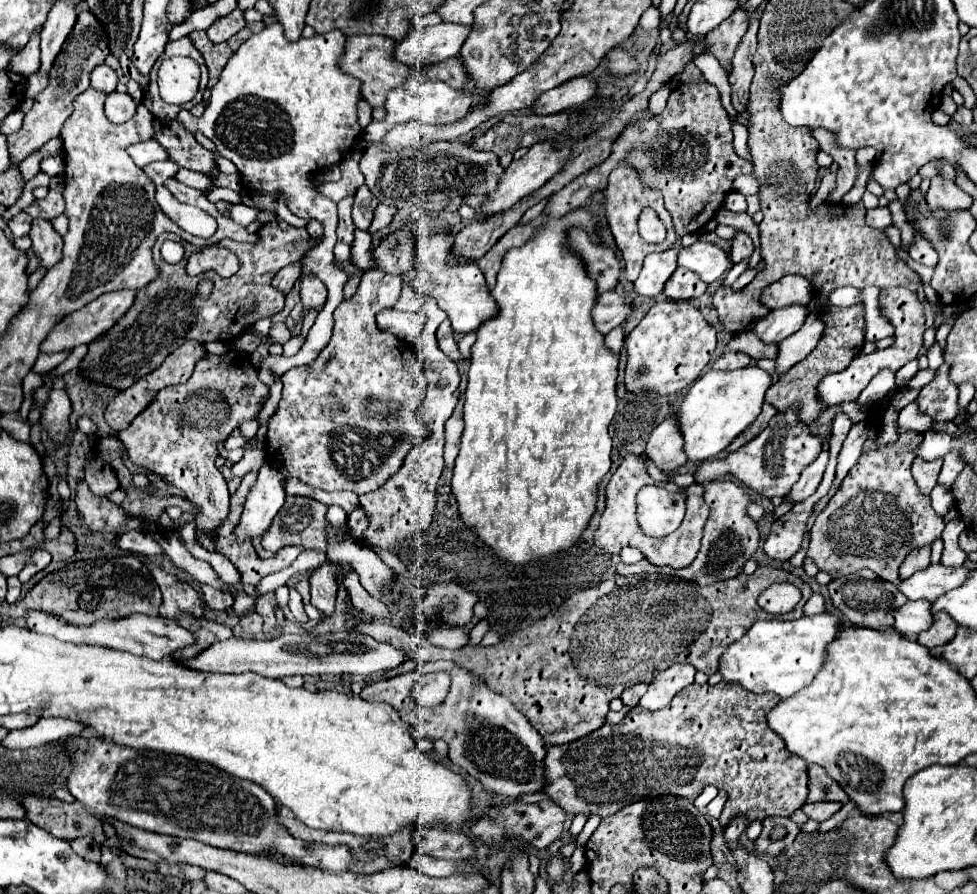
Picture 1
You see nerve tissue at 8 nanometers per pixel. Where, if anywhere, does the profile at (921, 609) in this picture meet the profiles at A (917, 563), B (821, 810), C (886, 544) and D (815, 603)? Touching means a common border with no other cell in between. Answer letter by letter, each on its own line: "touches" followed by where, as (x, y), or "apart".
A: apart
B: apart
C: apart
D: apart

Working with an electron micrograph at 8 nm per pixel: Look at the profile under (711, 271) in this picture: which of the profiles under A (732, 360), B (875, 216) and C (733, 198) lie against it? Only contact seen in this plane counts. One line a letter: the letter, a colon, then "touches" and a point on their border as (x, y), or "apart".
A: apart
B: apart
C: apart

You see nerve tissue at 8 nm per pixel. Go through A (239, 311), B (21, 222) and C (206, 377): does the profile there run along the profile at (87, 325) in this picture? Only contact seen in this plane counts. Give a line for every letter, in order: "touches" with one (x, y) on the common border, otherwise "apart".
A: touches (118, 321)
B: apart
C: apart

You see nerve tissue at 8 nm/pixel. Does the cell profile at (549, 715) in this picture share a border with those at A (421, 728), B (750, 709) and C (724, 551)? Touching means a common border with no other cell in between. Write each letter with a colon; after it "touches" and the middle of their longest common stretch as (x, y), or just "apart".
A: touches (493, 691)
B: touches (577, 738)
C: touches (630, 575)

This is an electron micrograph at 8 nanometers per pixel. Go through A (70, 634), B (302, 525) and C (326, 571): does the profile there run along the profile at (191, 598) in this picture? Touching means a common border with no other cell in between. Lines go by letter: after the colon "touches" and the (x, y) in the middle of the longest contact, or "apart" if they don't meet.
A: touches (167, 618)
B: apart
C: apart

